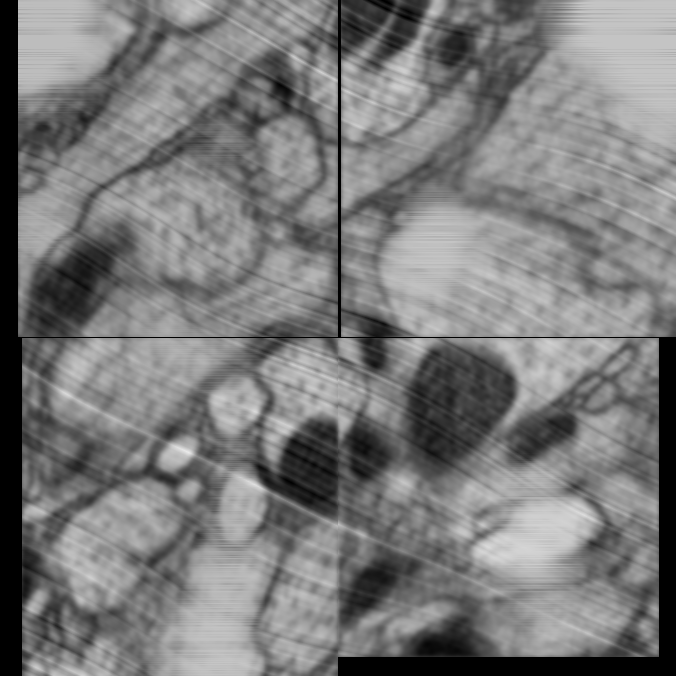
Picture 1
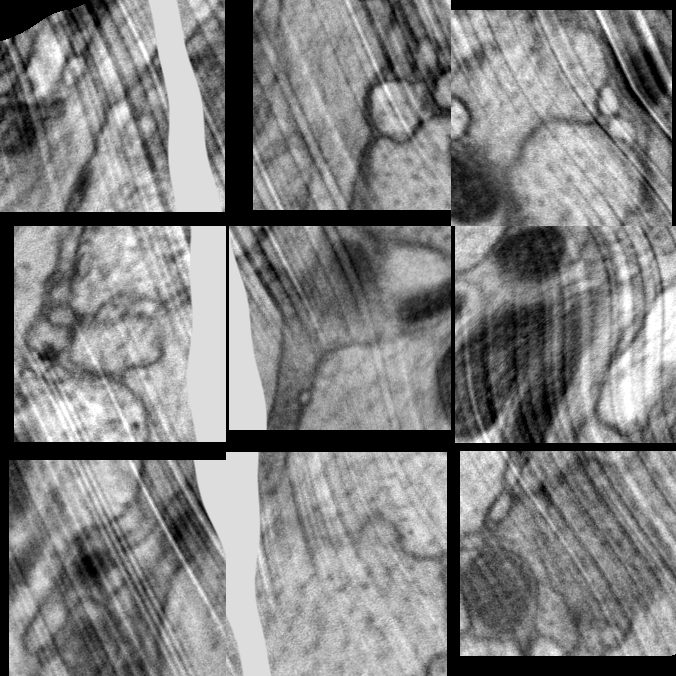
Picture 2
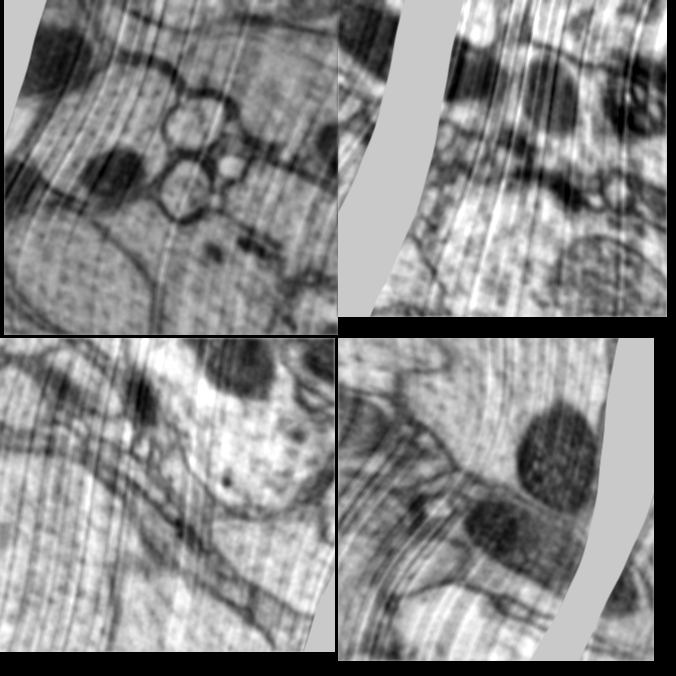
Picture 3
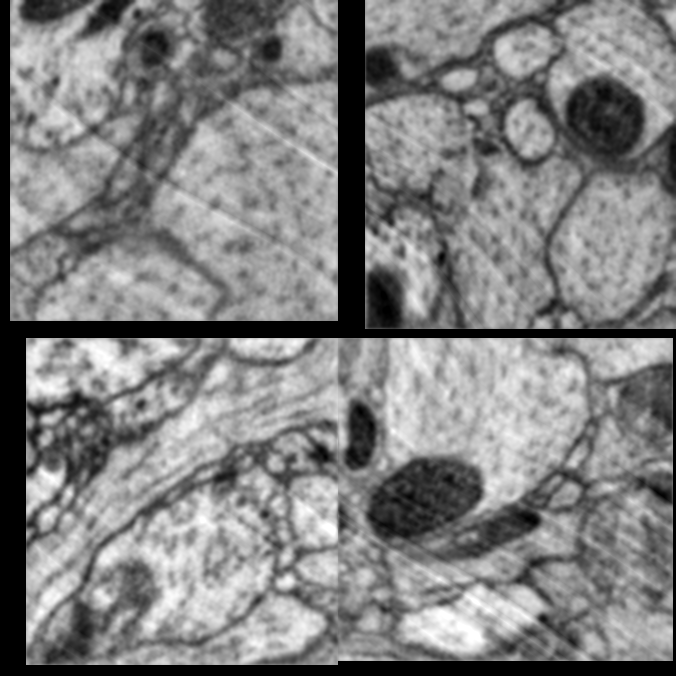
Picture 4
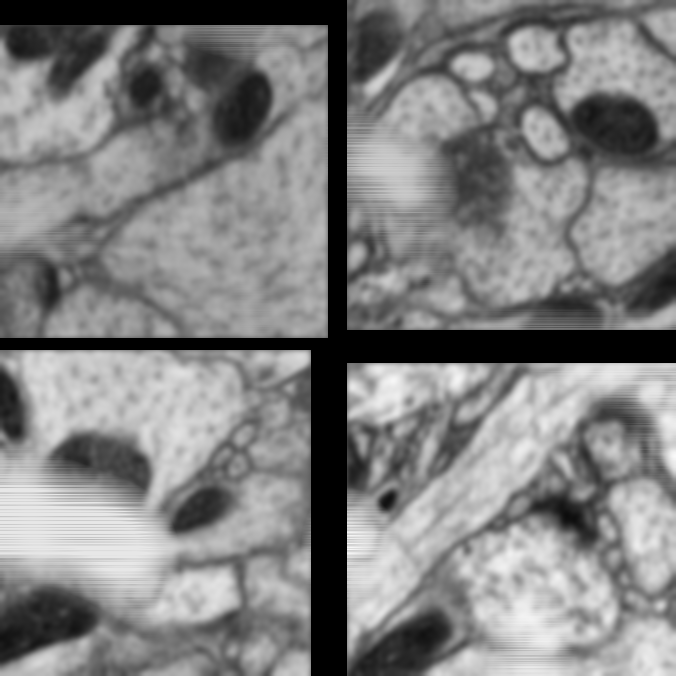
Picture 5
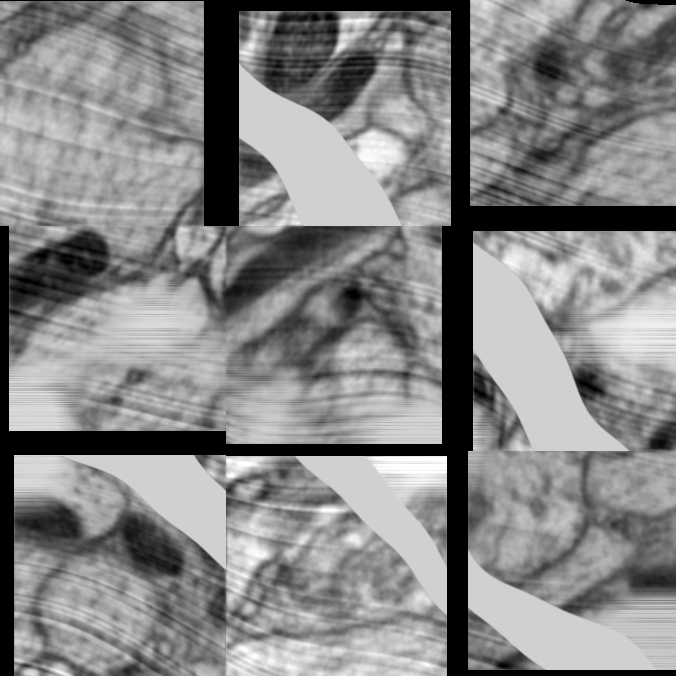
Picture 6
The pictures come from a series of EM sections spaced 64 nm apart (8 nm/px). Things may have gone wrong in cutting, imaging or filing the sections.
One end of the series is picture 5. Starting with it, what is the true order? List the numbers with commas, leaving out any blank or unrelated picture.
5, 1, 4, 2, 6, 3

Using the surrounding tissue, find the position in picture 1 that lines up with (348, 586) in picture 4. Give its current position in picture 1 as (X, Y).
(401, 537)

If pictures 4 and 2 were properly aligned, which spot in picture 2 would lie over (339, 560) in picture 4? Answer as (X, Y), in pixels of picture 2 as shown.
(602, 254)

